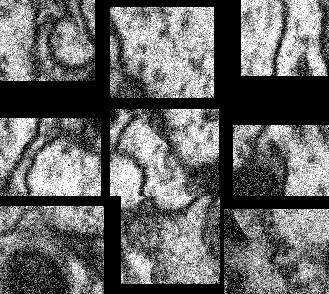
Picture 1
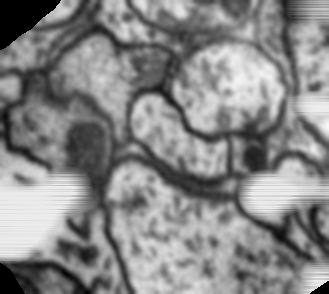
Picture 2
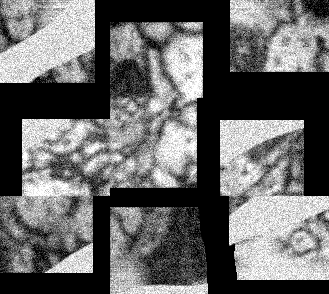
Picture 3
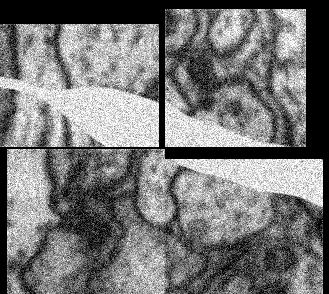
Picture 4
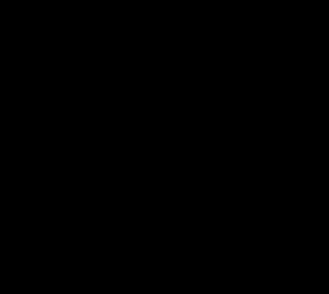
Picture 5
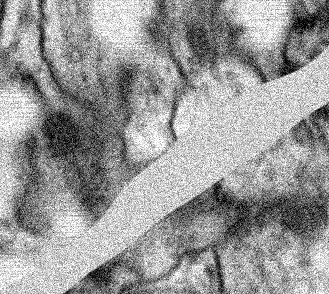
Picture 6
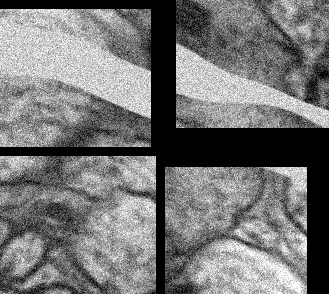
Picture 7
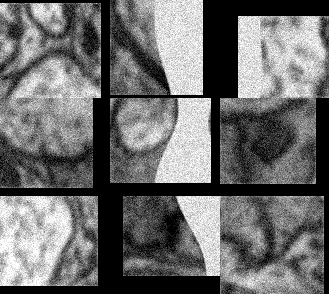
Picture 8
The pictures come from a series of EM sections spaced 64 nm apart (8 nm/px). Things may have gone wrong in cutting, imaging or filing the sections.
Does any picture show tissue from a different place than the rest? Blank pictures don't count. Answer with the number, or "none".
3

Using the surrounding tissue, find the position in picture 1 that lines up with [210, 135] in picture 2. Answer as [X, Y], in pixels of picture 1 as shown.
[132, 154]

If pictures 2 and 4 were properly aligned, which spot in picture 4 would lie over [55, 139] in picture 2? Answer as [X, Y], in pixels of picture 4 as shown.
[71, 256]

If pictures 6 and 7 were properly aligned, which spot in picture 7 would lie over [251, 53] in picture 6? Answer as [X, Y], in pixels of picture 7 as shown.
[72, 260]

